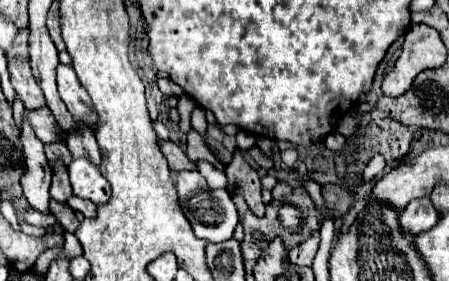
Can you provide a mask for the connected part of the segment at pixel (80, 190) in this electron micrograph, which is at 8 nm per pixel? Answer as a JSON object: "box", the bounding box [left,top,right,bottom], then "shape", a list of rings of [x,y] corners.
{"box":[68,159,110,205],"shape":[[[74,159],[68,167],[74,195],[88,199],[94,205],[104,205],[110,199],[110,183],[102,177],[100,169],[86,159]]]}

